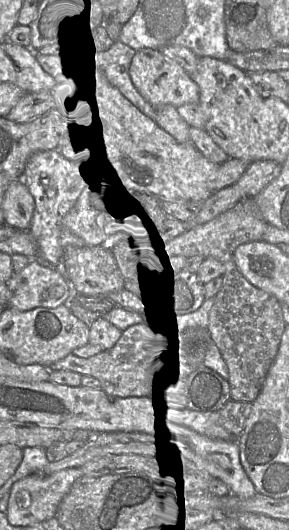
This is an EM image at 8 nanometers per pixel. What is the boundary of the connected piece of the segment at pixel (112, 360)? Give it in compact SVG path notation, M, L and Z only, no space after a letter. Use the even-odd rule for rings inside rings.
M140 323L122 331L118 342L109 350L102 350L89 358L69 354L48 368L50 371L67 370L92 376L100 382L101 389L111 397L151 397L155 394L155 388L147 377L149 364L166 358L168 352L167 344Z

